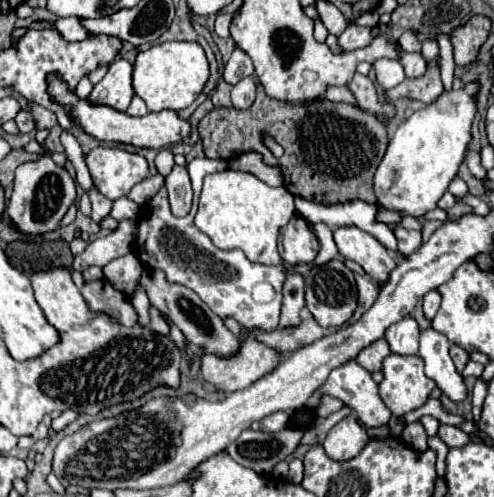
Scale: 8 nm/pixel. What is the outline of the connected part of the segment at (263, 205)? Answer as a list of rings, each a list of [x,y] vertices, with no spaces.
[[[225,170],[209,174],[203,182],[195,226],[211,238],[221,250],[243,250],[251,262],[283,264],[277,252],[277,238],[281,226],[295,216],[293,196],[283,186],[269,186],[257,176],[239,170]]]

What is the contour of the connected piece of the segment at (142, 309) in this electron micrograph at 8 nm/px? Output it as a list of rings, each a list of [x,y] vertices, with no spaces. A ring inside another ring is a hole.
[[[139,286],[139,294],[135,294],[135,298],[131,300],[131,304],[135,306],[137,314],[139,314],[139,326],[147,328],[149,326],[149,310],[151,310],[151,304],[149,304],[149,298],[145,294],[145,290]]]

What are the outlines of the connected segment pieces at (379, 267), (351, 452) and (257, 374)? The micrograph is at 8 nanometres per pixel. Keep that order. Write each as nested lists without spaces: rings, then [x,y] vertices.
[[[339,226],[333,230],[333,238],[339,254],[345,260],[353,260],[363,266],[363,270],[379,284],[383,284],[383,278],[387,278],[387,270],[395,266],[395,260],[389,256],[387,248],[357,226]]]
[[[351,414],[331,428],[323,442],[323,448],[333,460],[351,460],[365,448],[369,440],[371,438],[367,436],[367,428],[359,424],[357,418]]]
[[[241,330],[239,340],[241,340],[239,352],[233,354],[233,356],[229,356],[229,358],[223,358],[223,356],[217,356],[217,354],[201,354],[201,372],[199,372],[199,378],[205,384],[211,384],[213,388],[217,388],[221,392],[243,390],[243,388],[251,386],[255,380],[259,380],[261,376],[265,376],[267,372],[271,372],[279,364],[279,360],[283,358],[281,352],[277,352],[275,348],[265,346],[263,342],[259,342],[247,330]]]

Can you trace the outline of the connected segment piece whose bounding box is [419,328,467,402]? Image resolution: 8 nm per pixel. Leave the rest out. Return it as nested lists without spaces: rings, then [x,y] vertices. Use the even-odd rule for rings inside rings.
[[[427,328],[421,330],[419,342],[419,356],[425,362],[425,374],[435,380],[441,392],[451,400],[463,400],[467,396],[467,388],[463,384],[463,376],[455,370],[455,364],[449,356],[449,338],[433,328]]]

